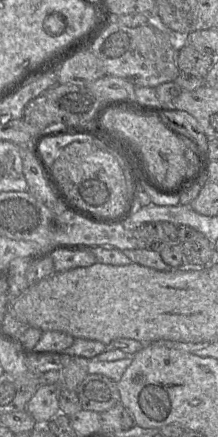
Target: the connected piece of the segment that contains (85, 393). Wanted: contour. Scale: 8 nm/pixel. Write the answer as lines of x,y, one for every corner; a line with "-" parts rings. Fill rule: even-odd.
88,374
76,393
87,411
102,413
120,402
117,383
102,374

